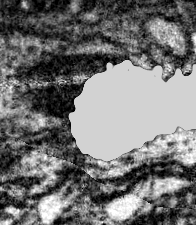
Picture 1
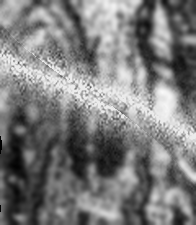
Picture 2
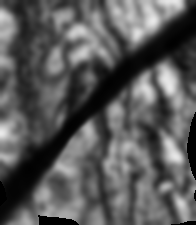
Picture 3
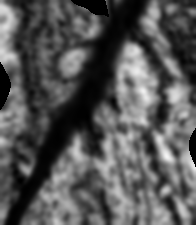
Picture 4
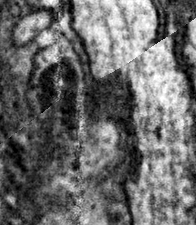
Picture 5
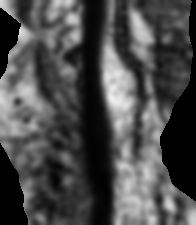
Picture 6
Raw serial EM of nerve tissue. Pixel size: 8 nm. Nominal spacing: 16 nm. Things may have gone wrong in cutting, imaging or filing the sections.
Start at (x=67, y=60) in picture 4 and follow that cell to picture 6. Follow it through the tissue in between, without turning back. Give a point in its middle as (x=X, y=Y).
(x=56, y=7)

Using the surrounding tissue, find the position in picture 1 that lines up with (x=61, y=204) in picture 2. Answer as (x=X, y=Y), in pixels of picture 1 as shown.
(x=3, y=56)

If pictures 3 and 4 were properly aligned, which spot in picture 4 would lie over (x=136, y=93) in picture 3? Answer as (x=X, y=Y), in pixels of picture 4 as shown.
(x=127, y=92)

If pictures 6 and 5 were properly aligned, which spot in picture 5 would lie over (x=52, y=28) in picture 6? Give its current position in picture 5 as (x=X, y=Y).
(x=25, y=48)

